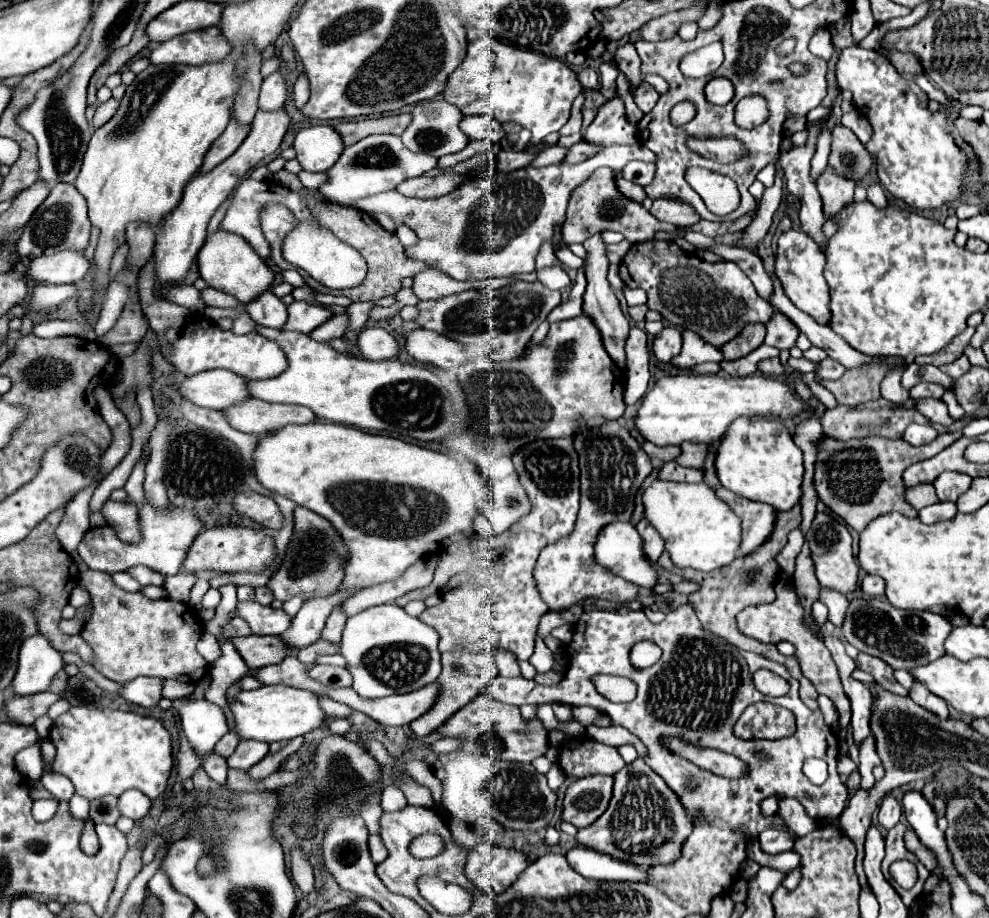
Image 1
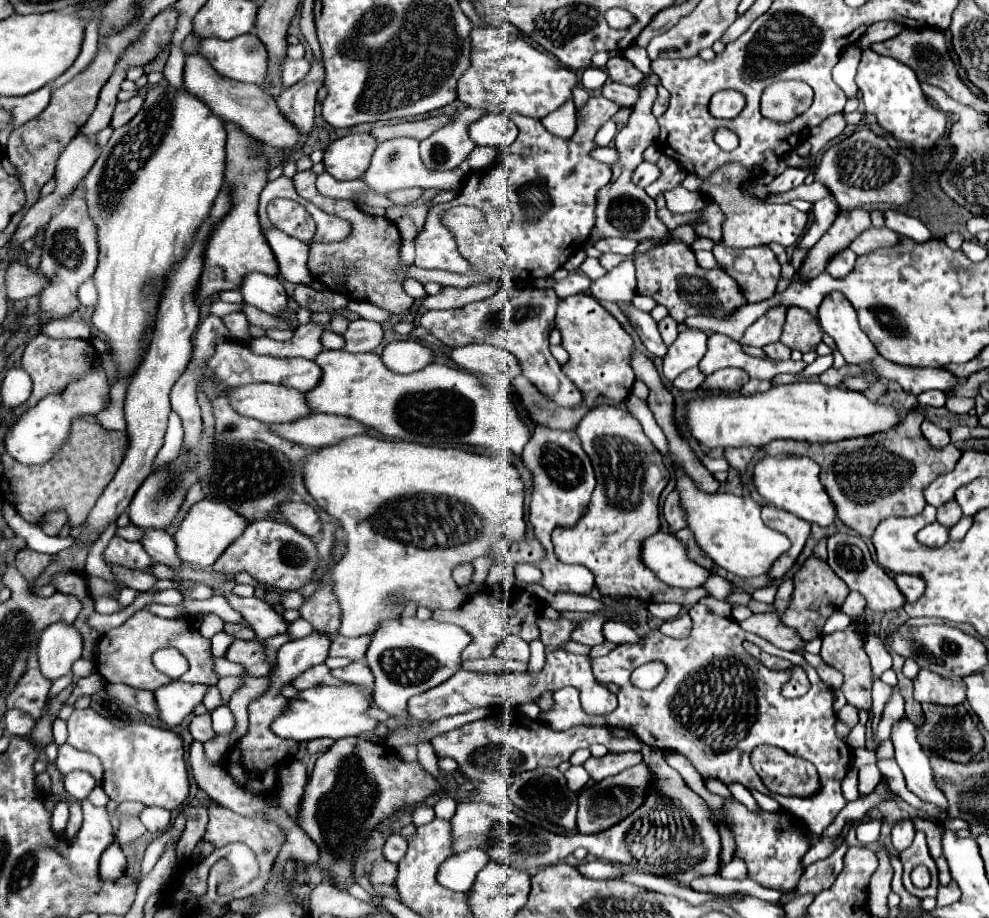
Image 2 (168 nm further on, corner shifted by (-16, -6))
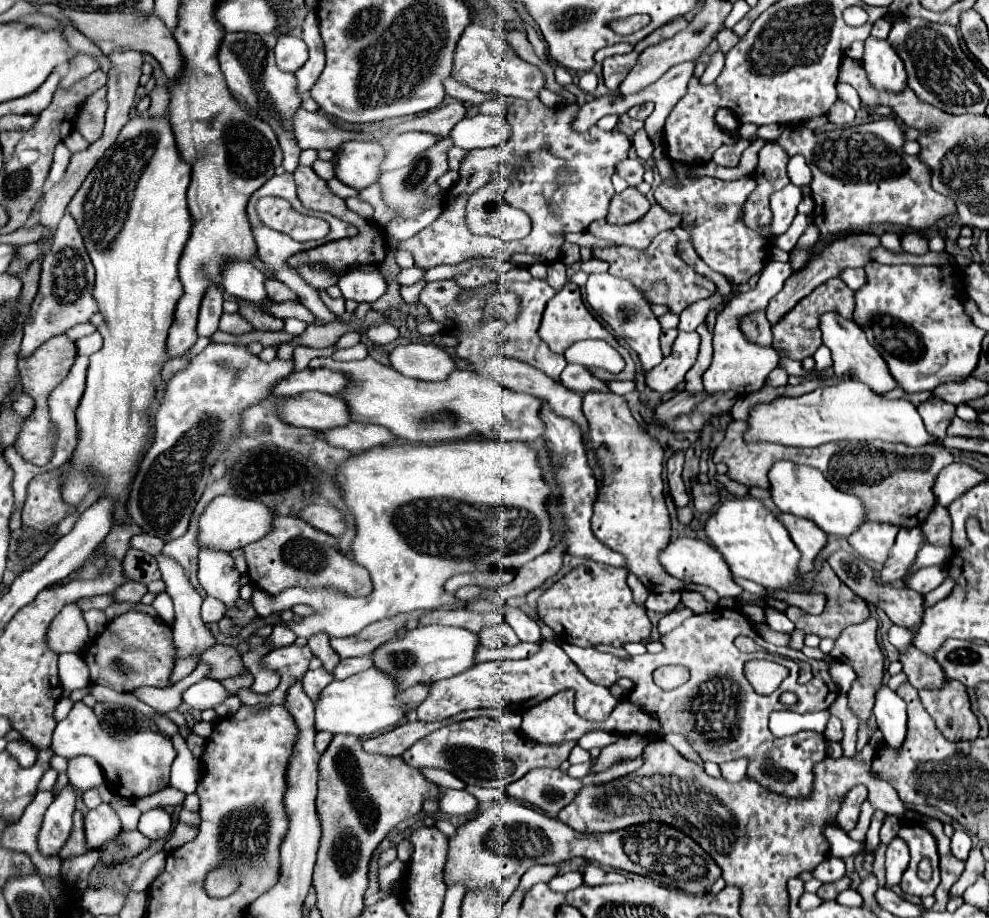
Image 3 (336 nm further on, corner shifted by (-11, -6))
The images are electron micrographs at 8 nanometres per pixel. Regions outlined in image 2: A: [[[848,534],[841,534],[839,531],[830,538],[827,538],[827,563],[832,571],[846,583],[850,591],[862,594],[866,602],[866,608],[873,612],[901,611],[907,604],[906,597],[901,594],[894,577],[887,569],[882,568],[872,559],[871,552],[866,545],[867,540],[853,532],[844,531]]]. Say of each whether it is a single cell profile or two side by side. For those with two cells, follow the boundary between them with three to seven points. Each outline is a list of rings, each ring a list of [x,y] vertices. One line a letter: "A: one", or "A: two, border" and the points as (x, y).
A: one

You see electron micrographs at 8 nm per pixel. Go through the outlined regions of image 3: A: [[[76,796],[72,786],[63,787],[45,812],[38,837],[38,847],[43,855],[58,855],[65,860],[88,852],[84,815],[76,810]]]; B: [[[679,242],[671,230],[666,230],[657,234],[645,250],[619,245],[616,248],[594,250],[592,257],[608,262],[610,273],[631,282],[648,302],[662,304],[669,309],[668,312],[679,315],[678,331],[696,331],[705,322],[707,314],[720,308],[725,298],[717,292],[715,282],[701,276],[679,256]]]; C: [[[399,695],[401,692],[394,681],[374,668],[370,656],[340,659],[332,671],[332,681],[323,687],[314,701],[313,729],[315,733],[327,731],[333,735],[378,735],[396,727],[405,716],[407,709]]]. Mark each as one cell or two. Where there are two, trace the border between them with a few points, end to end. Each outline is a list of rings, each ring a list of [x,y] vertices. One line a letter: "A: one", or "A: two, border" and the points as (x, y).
A: two, border (76, 810), (71, 818), (71, 830), (60, 847), (58, 854)
B: two, border (716, 293), (691, 303), (679, 315)
C: two, border (373, 667), (343, 679), (332, 679)

